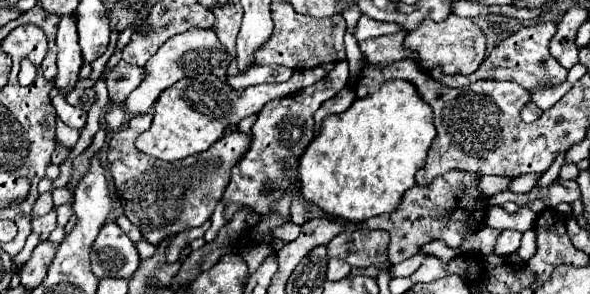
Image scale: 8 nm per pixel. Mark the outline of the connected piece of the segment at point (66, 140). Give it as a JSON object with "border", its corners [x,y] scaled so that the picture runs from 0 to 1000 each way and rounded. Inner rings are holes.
{"border":[[[97,405],[97,480],[107,493],[107,500],[124,500],[134,473],[134,446],[131,439],[120,439],[114,432],[110,418],[103,418]]]}

